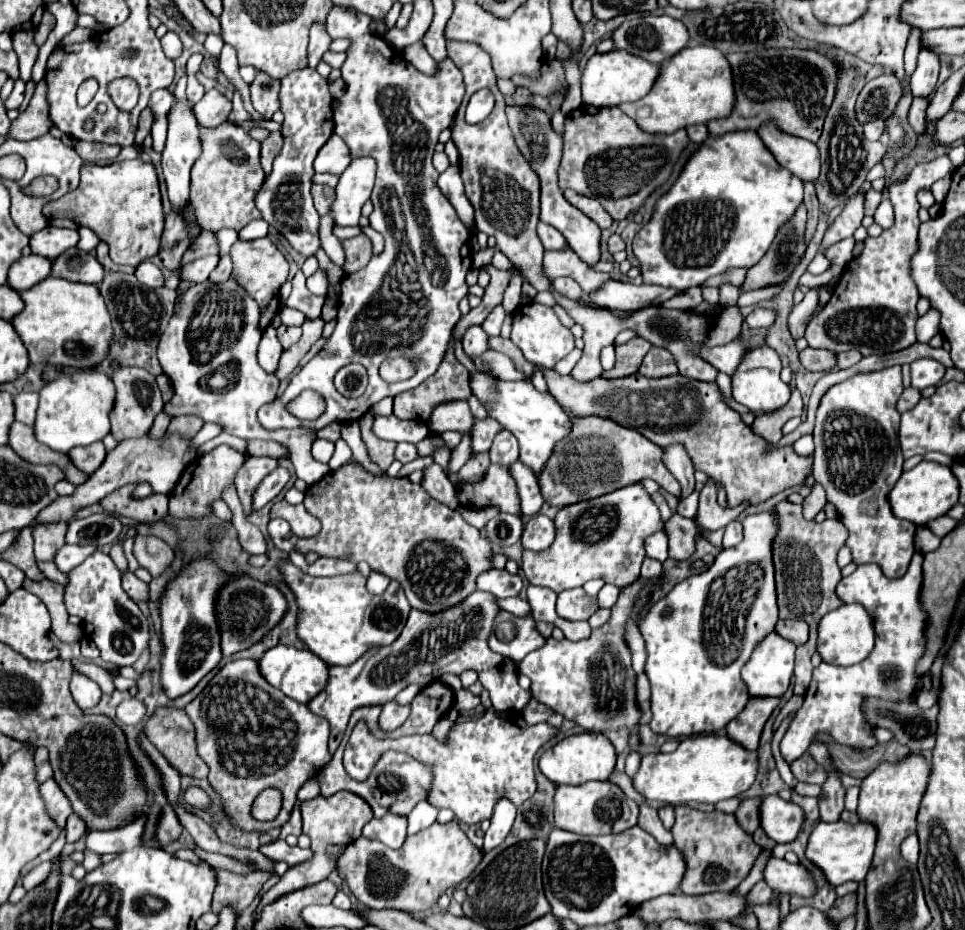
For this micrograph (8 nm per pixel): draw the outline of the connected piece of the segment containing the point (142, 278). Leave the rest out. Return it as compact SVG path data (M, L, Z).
M150 261L140 263L140 265L136 267L134 275L136 275L136 279L138 279L140 283L144 283L144 285L150 287L150 289L156 289L156 287L162 287L162 285L164 285L162 271L160 271L154 263L150 263Z

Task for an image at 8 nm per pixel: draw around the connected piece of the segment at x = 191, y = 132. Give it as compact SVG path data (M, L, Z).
M176 89L172 95L174 95L174 105L168 113L168 137L162 151L162 171L168 185L168 197L172 207L178 211L184 211L190 199L190 169L196 157L200 157L200 127L198 127L192 103L186 99L186 93Z

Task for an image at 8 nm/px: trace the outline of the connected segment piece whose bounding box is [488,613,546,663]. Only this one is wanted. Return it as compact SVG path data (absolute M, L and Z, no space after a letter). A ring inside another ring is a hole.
M500 613L498 621L504 621L504 619L508 619L516 625L516 637L510 643L500 643L496 637L490 637L488 647L494 653L500 653L500 655L520 663L530 651L544 645L546 639L536 631L536 623L534 623L532 617L514 617L510 613Z

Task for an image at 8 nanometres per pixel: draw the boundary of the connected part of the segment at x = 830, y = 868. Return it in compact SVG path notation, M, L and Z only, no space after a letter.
M820 821L808 839L806 857L824 873L826 881L832 887L838 887L846 881L856 881L856 883L864 881L872 863L874 845L876 845L876 829L870 823L850 825L844 821L836 821L836 823Z

